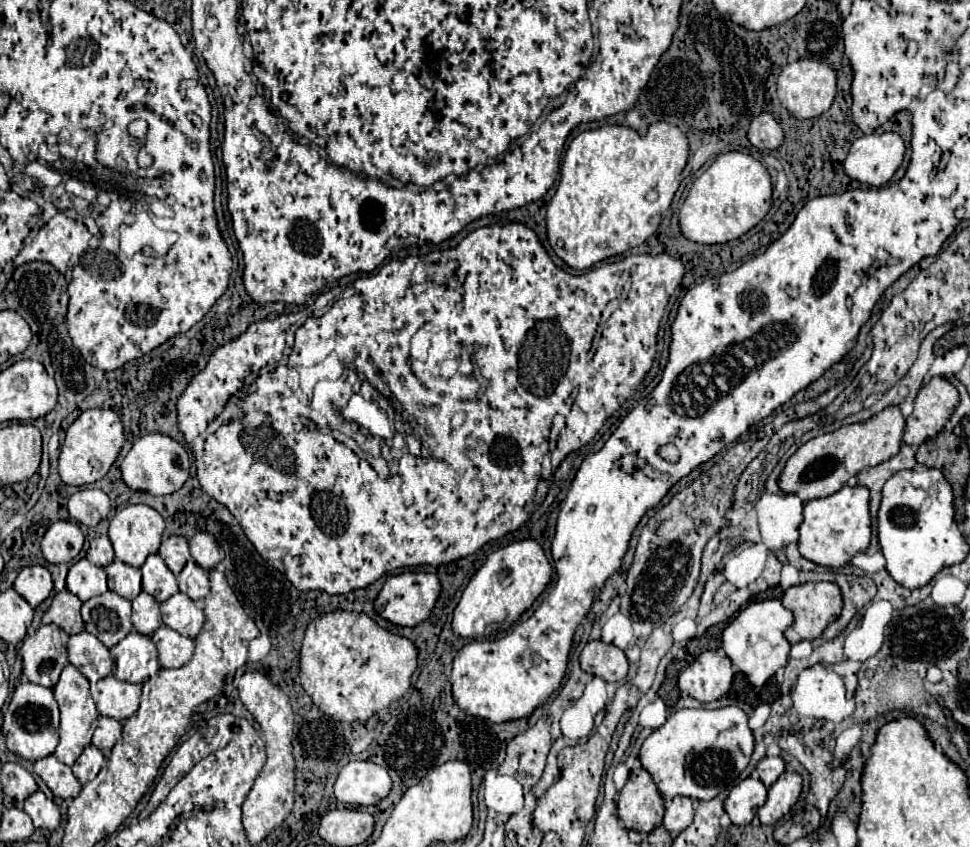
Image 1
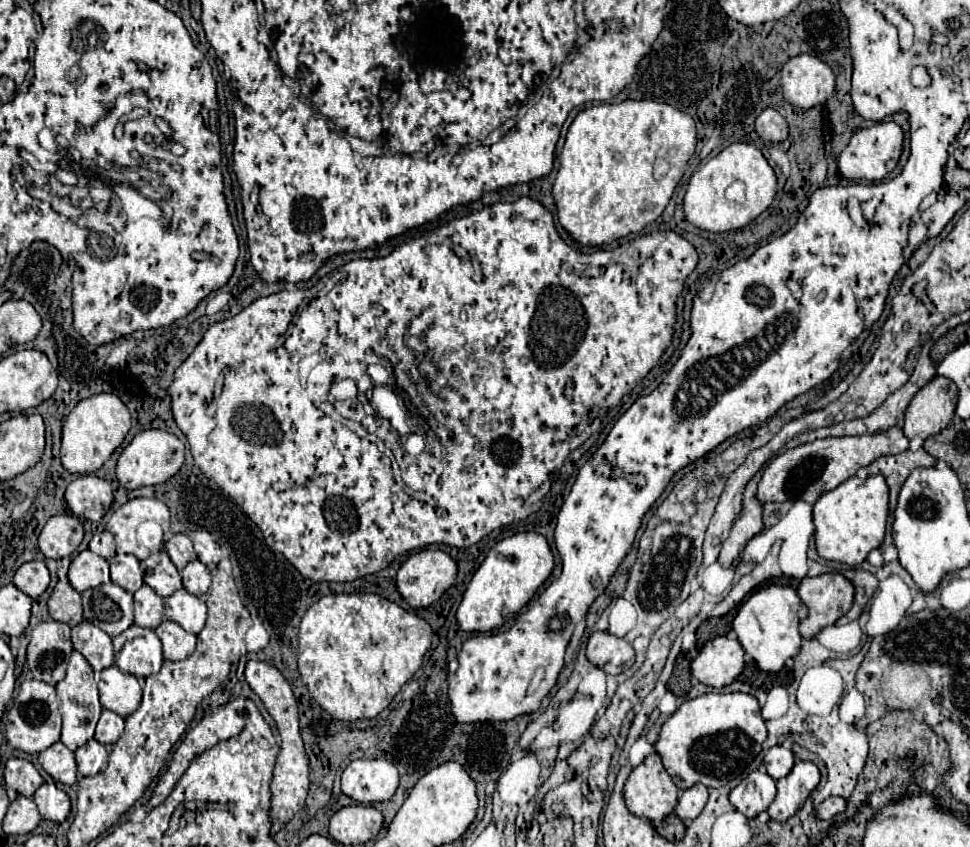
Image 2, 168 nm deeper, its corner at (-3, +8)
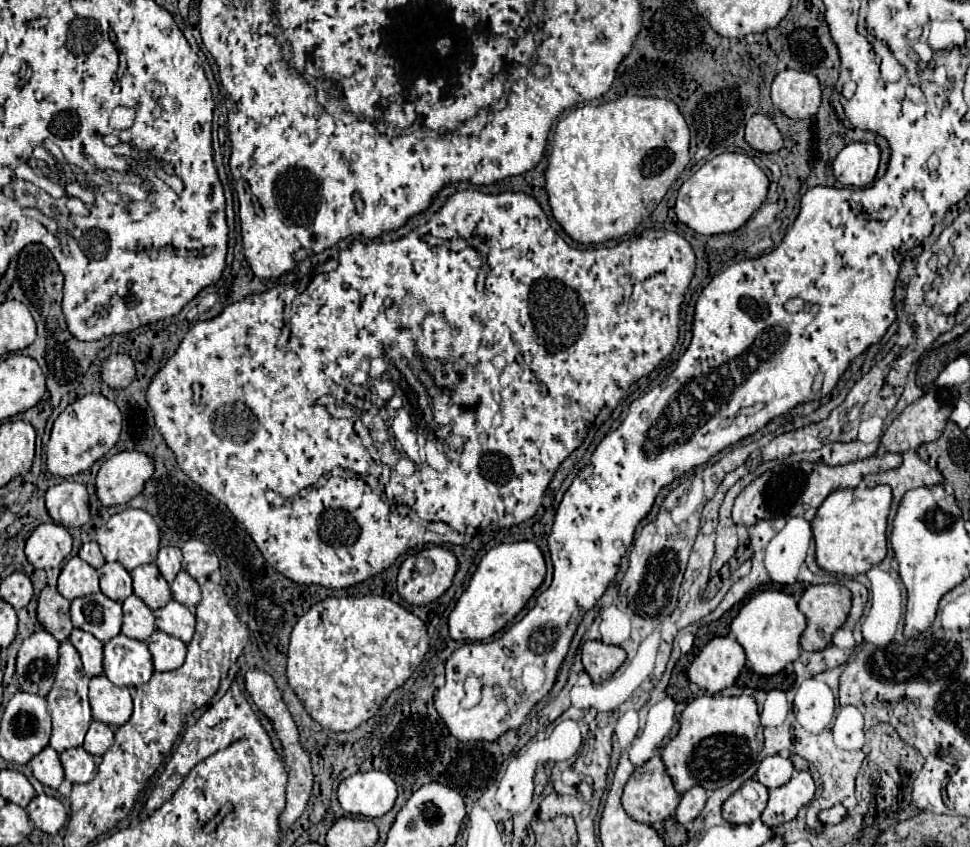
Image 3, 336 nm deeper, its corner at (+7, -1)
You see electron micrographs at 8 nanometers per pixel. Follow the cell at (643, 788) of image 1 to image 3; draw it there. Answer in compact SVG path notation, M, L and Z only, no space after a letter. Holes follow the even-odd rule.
M658 751L642 767L636 767L636 771L632 773L632 777L628 779L628 785L626 785L624 795L622 795L622 805L624 805L626 813L632 819L642 821L642 823L648 823L648 825L656 825L656 823L666 821L668 817L672 817L676 813L676 807L680 803L680 797L682 795L674 789L674 783L670 779L670 775L666 773L664 761L662 761L660 751Z

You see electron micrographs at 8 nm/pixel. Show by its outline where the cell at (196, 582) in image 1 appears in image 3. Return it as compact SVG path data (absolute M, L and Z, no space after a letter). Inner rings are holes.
M180 571L170 587L172 587L172 597L178 603L186 607L196 607L200 603L200 587L186 571Z

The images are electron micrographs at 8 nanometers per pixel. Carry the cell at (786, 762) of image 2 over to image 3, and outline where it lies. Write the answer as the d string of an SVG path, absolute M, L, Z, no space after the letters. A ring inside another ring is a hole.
M772 755L760 763L756 777L768 789L776 789L776 787L782 787L784 783L788 783L792 773L794 773L794 767L792 767L790 759L780 757L780 755Z

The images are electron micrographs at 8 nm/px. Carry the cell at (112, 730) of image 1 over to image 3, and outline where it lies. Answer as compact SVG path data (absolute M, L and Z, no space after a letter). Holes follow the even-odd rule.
M92 721L84 739L84 749L90 755L104 755L112 745L112 739L114 739L114 731L106 723Z

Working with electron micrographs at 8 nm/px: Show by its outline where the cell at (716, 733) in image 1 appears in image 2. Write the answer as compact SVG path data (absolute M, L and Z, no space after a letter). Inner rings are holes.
M714 692L682 702L662 724L654 748L660 754L672 782L680 790L686 790L698 782L706 788L720 788L744 774L748 764L762 750L764 740L766 726L760 716L760 704L754 696L742 692Z

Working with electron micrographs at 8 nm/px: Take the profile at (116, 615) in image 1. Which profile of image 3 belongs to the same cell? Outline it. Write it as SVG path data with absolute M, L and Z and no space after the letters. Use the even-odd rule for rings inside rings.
M104 593L74 599L70 615L74 627L92 633L102 643L116 637L122 627L122 605Z

